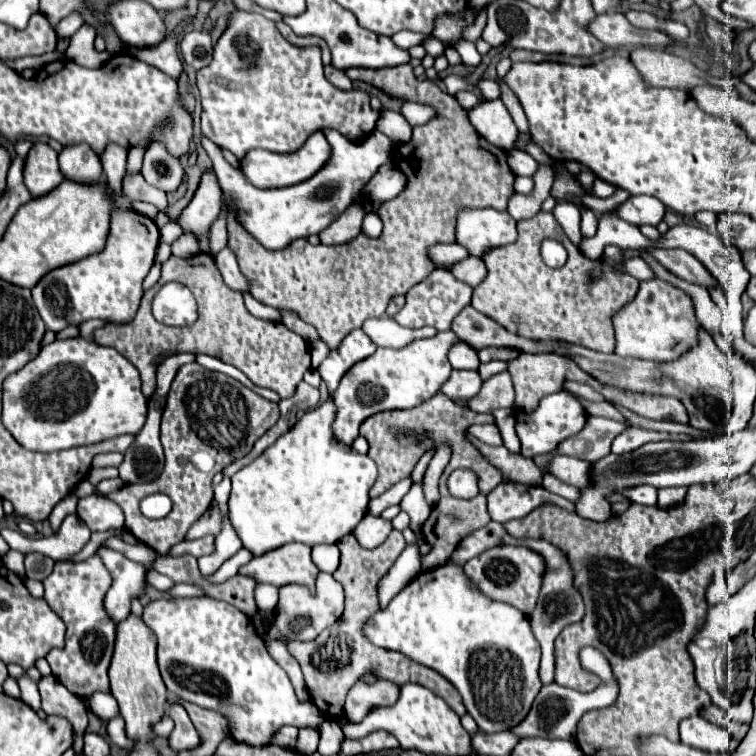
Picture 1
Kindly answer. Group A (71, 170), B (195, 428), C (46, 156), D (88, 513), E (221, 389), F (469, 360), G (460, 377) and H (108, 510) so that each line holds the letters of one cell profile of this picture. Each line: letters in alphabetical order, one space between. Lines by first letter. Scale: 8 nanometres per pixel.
A
B E
C
D H
F
G

